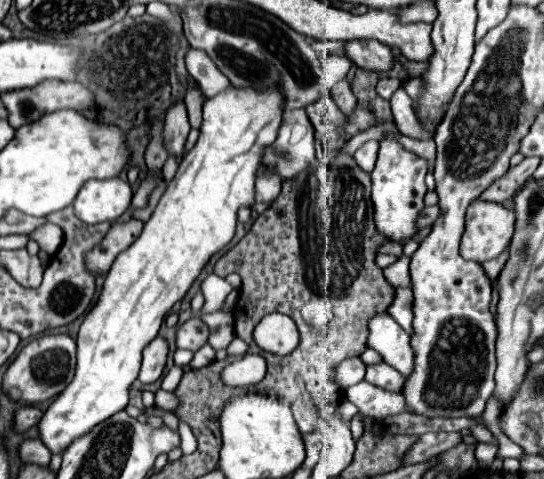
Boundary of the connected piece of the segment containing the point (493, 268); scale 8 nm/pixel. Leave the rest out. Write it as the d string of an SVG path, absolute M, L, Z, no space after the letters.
M502 252L498 258L494 258L494 260L490 260L490 262L484 262L482 266L484 266L484 270L486 270L486 274L494 280L500 272L502 272L502 268L504 268L504 264L506 264L506 260L508 260L508 252Z

